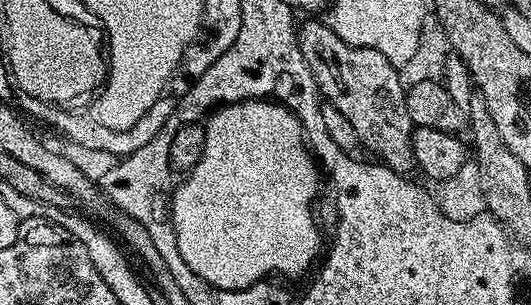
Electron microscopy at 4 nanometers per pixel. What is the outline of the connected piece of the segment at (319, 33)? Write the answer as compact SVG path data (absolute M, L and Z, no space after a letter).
M325 21L299 23L296 39L306 56L306 64L320 89L323 101L338 108L358 132L361 147L383 165L402 175L413 169L412 117L406 108L406 86L400 83L401 71L374 48L351 46L327 26Z

